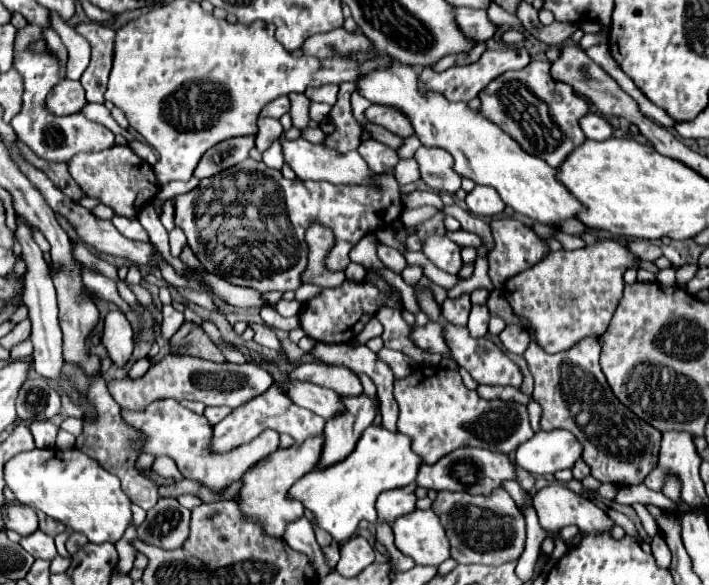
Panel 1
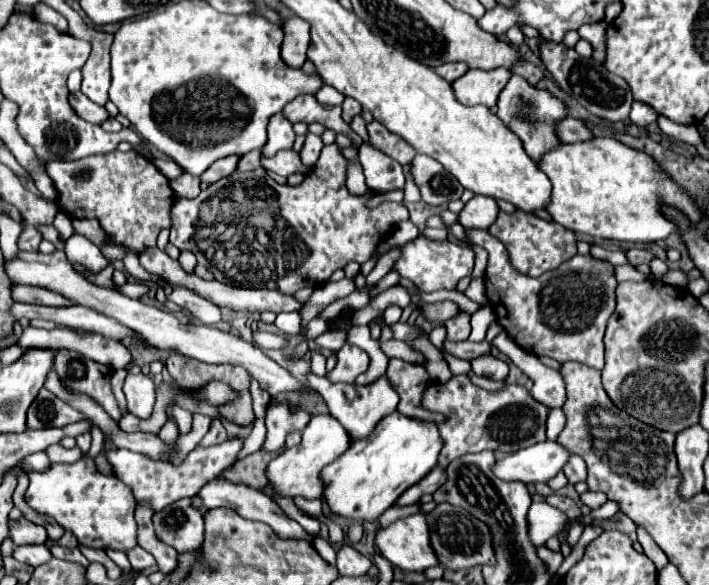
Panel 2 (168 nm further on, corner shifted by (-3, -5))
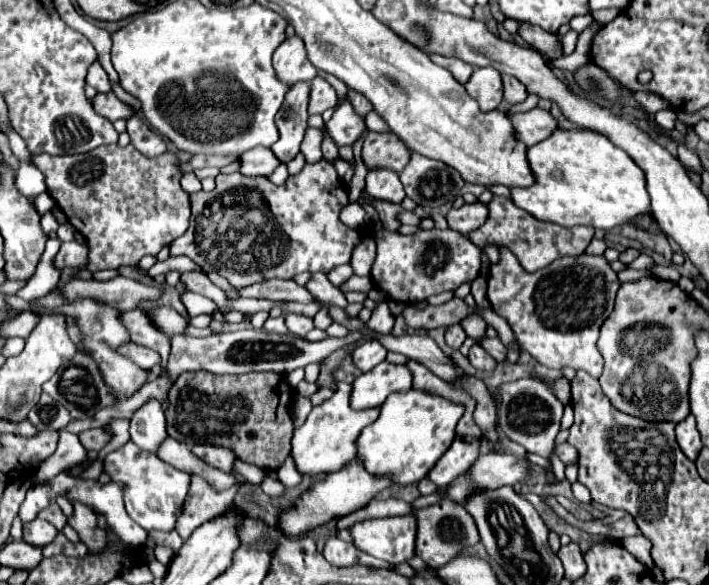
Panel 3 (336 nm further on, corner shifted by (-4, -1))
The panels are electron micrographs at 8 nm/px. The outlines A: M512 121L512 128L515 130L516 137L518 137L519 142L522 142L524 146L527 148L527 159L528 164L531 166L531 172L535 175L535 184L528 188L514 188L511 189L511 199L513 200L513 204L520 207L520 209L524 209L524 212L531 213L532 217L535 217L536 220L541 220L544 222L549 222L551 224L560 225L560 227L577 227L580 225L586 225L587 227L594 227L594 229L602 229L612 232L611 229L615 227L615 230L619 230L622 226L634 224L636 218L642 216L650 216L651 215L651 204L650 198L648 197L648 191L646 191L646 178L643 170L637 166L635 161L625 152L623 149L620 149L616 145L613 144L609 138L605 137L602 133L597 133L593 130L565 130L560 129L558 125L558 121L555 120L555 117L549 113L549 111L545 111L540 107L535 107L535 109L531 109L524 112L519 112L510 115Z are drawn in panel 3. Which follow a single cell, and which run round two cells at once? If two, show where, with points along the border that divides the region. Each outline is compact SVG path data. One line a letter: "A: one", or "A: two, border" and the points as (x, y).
A: two, border (559, 128), (548, 137), (528, 147)

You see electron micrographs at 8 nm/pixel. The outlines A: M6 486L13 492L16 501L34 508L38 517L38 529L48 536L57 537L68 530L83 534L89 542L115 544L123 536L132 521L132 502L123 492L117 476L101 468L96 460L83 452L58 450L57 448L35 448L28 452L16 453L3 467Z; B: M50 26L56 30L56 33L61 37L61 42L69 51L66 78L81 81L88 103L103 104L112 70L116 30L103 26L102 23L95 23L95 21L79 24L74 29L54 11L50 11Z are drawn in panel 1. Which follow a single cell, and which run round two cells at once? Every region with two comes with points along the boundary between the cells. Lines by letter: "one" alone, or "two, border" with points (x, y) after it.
A: two, border (36, 511), (43, 511), (66, 528)
B: two, border (74, 30), (80, 33), (90, 45), (89, 63), (81, 73), (80, 80)

